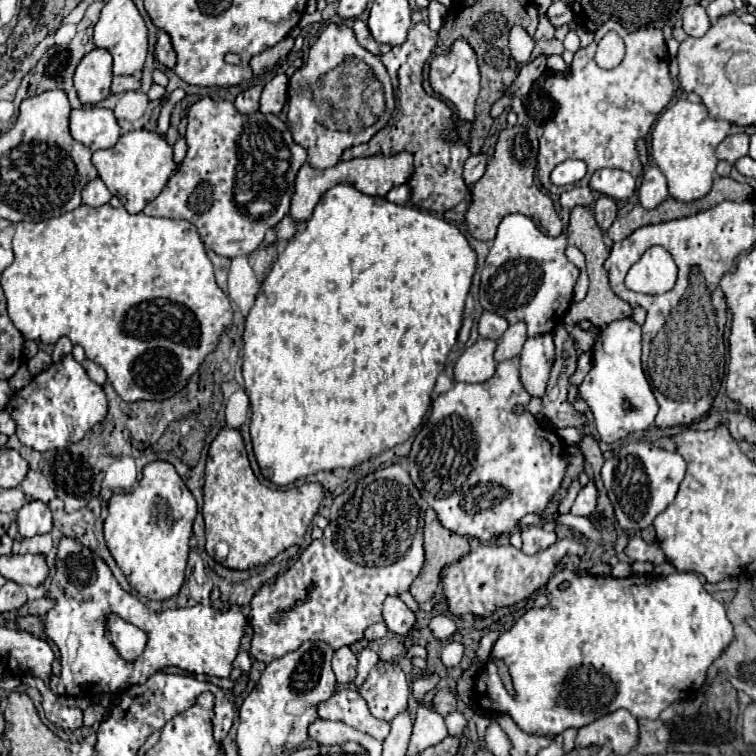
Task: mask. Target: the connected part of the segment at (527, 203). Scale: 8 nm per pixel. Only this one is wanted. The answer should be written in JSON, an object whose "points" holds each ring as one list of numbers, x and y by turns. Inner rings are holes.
{"points":[[514,125,500,133,496,141,494,157,486,165,486,173,472,189,472,205,466,213,466,225,470,233,480,241,494,241,496,229,500,221,510,213,522,213,528,215,546,235,558,237,562,235,562,221,556,213,554,201,550,195,542,193,534,185,534,169,536,169,536,155,538,155,538,135,536,131]]}

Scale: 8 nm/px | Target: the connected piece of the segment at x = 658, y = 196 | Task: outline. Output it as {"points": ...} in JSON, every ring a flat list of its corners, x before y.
{"points":[[656,165,644,169,642,183,638,189,638,201,644,209,656,209,662,201,668,199,668,187,662,171]]}

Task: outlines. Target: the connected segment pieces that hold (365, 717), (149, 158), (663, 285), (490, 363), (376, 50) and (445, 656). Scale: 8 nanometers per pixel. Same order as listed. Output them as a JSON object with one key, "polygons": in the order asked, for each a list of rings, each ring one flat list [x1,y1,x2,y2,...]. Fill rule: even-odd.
{"polygons":[[[356,689,336,691,330,699,322,701,318,705,318,717,330,721,342,721,362,733,372,735,378,741,384,741,390,733,390,723,372,717,368,703]],[[130,131,124,133,112,149,100,149,92,155,92,165,98,169,98,177,104,181,108,191,118,197,124,209,132,215,142,213,142,209,154,201,168,177,176,171,176,163,172,159,172,147,154,131]],[[650,247,628,271,626,287,638,293,666,293,676,285,678,267,672,255,662,247],[648,255,652,255,648,259]],[[478,339,456,361,454,379,456,381,464,381,464,383,488,381,496,373,494,351,496,351,496,341]],[[356,19,356,23,354,23,354,33,356,33,356,39,358,39,358,43,364,47,364,49,368,49,370,53,374,53,374,55,380,55,380,45,374,41,374,37,370,35,370,31,368,31,368,25,364,23,364,21,360,21,360,19]],[[450,642,444,649,442,649,442,653,440,655,442,663,446,667,453,667,460,663,462,657,464,655,464,647,461,643,458,642]]]}

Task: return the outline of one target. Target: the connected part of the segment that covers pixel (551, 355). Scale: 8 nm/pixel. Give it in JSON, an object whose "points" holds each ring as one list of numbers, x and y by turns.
{"points":[[550,333,530,337,526,341,520,355,520,381,532,397,542,399,546,395,546,385,554,361,556,361,556,347]]}

